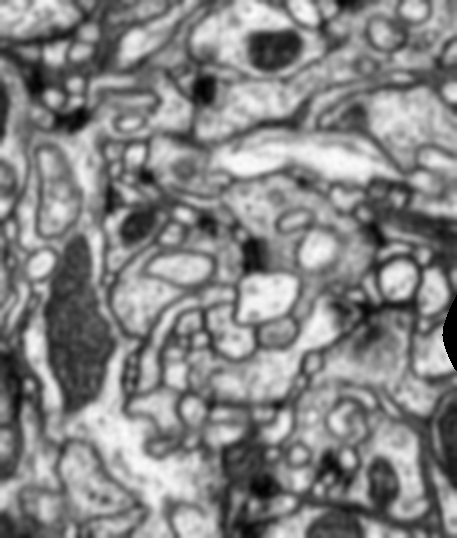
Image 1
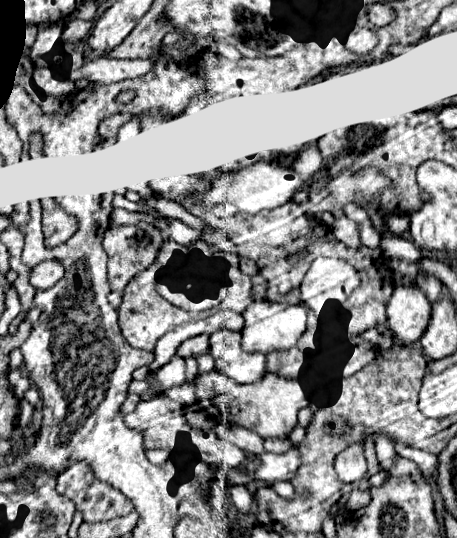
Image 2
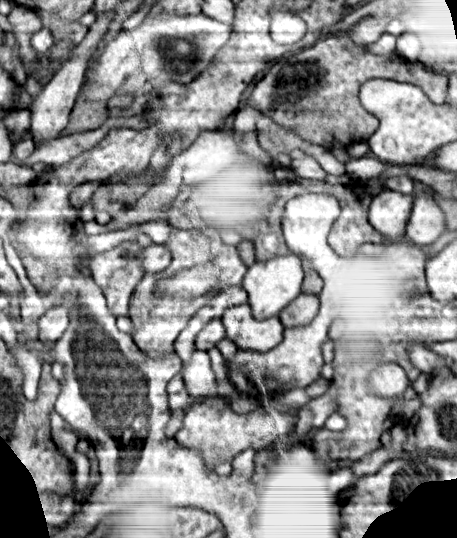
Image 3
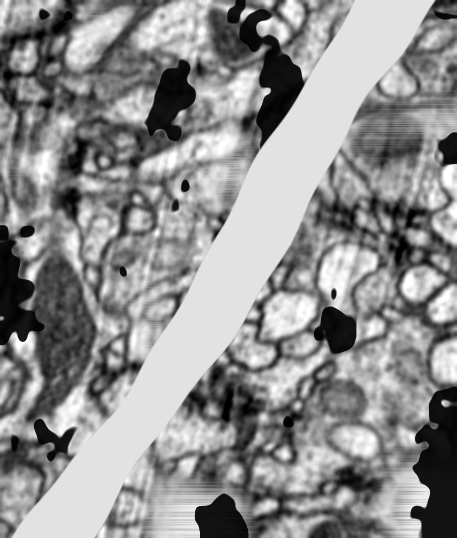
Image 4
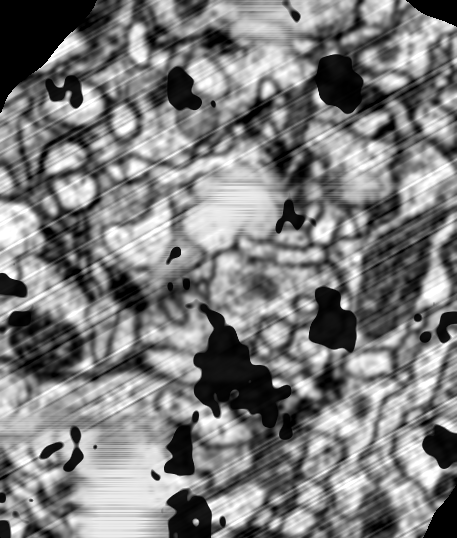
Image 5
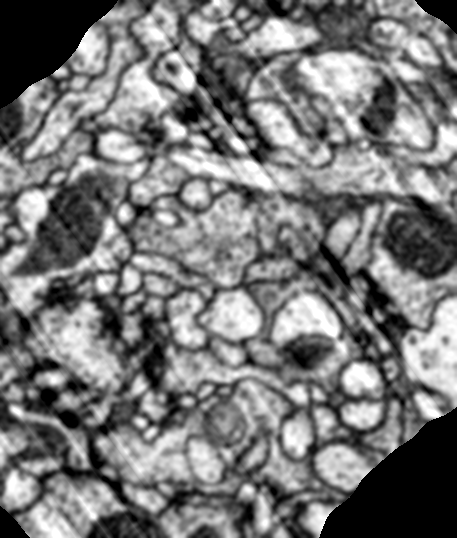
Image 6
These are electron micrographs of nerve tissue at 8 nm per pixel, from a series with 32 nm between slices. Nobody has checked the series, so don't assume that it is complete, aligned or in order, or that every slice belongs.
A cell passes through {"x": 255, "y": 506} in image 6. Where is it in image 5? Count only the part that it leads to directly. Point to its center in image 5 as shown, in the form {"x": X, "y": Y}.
{"x": 137, "y": 45}

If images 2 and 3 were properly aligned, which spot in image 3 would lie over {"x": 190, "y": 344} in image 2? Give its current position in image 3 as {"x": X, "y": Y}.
{"x": 206, "y": 333}

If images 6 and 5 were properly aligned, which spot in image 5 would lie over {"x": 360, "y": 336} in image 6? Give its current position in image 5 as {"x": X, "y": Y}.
{"x": 85, "y": 234}

